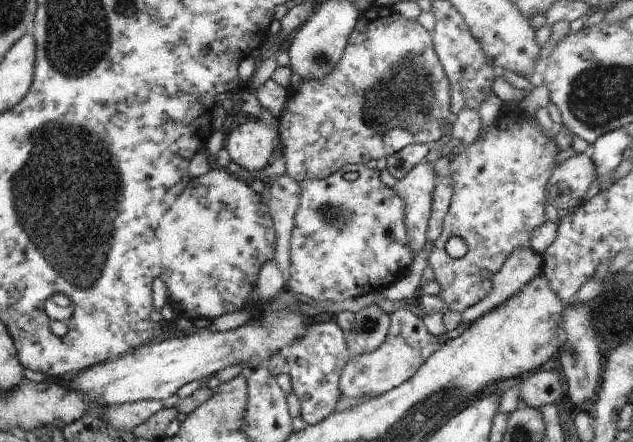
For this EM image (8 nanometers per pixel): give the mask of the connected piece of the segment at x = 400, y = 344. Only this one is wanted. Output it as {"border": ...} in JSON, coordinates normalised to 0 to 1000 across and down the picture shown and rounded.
{"border":[[[627,701],[616,713],[616,742],[608,771],[592,794],[556,805],[536,855],[542,900],[599,898],[648,860],[671,814],[697,787],[694,762],[684,760],[665,719],[646,701]]]}

